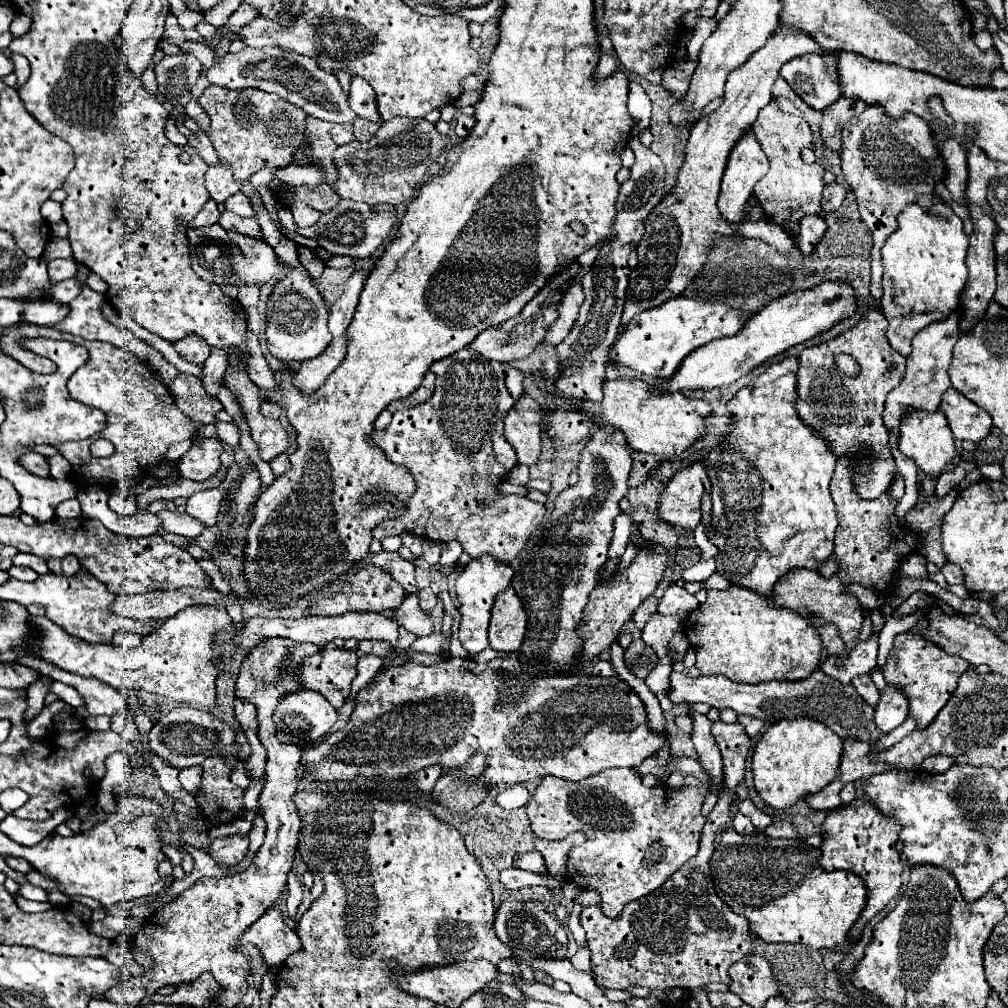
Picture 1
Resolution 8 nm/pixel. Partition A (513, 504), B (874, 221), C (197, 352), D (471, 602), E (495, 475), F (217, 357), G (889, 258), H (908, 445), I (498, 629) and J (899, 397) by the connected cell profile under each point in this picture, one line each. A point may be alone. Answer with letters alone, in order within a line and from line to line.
A E
B
C
D
F
G
H
I
J

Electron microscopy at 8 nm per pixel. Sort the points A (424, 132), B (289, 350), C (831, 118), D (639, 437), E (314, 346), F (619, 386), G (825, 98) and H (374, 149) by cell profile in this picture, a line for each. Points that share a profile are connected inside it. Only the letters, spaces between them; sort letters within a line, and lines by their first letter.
A H
B E
C
D F
G

